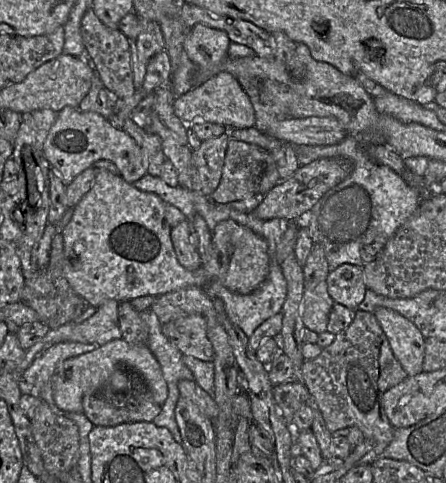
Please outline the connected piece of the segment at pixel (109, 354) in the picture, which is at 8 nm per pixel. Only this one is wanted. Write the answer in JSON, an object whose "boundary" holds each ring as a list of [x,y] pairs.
{"boundary":[[[123,339],[110,341],[95,350],[70,358],[61,363],[53,375],[56,405],[64,411],[83,413],[82,400],[86,395],[99,392],[119,368],[139,374],[148,385],[154,400],[162,407],[168,397],[168,386],[154,354],[145,345],[134,345]]]}

